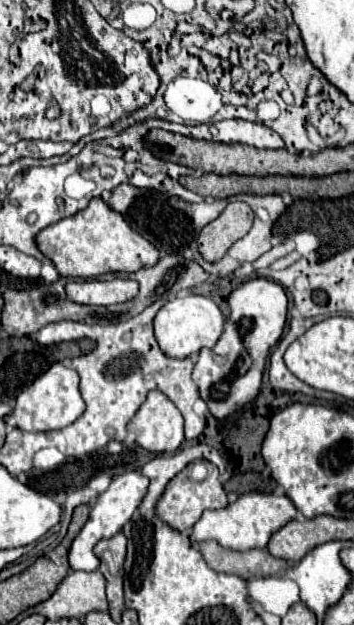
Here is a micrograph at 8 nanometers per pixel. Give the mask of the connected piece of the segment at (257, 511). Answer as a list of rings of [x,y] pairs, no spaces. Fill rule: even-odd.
[[[244,493],[238,497],[238,501],[230,503],[226,509],[218,511],[206,511],[198,523],[192,527],[194,535],[190,533],[192,543],[214,539],[226,549],[234,551],[248,551],[256,547],[266,547],[268,539],[280,531],[288,521],[296,519],[296,507],[286,495],[274,495],[274,493]]]

